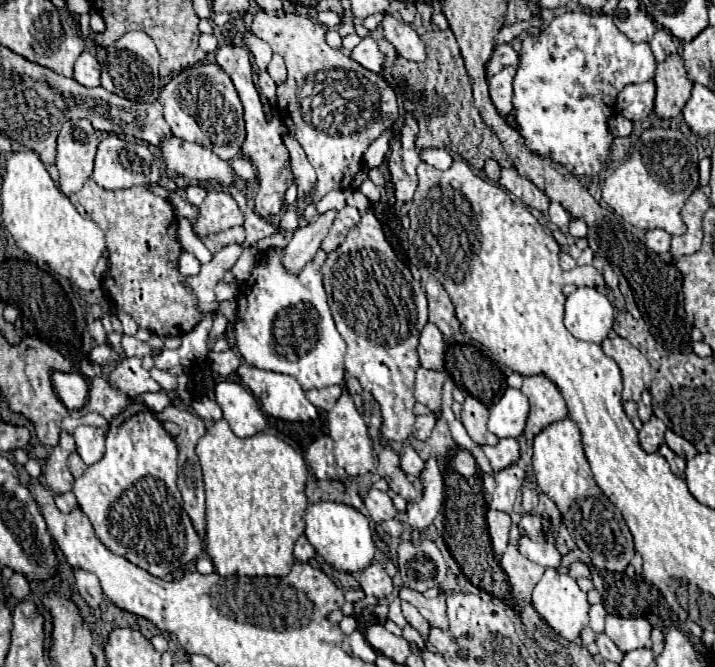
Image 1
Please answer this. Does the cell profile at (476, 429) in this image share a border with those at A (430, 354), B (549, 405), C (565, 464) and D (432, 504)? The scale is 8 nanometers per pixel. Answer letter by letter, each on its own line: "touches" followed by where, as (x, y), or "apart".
A: apart
B: apart
C: apart
D: apart

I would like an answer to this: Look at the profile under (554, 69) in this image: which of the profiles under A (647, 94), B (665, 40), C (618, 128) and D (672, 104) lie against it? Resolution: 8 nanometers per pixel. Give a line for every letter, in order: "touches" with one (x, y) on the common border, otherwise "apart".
A: touches (625, 86)
B: touches (652, 53)
C: touches (608, 126)
D: touches (654, 71)

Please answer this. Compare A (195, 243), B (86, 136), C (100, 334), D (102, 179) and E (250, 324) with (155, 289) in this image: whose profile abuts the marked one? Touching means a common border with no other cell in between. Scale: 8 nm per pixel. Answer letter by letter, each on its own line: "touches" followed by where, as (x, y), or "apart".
A: touches (177, 233)
B: touches (81, 187)
C: apart
D: touches (114, 189)
E: apart

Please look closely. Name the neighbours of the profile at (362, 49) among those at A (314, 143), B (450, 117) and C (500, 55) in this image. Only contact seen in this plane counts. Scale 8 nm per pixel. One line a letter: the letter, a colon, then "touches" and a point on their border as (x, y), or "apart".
A: touches (363, 65)
B: touches (381, 53)
C: apart

